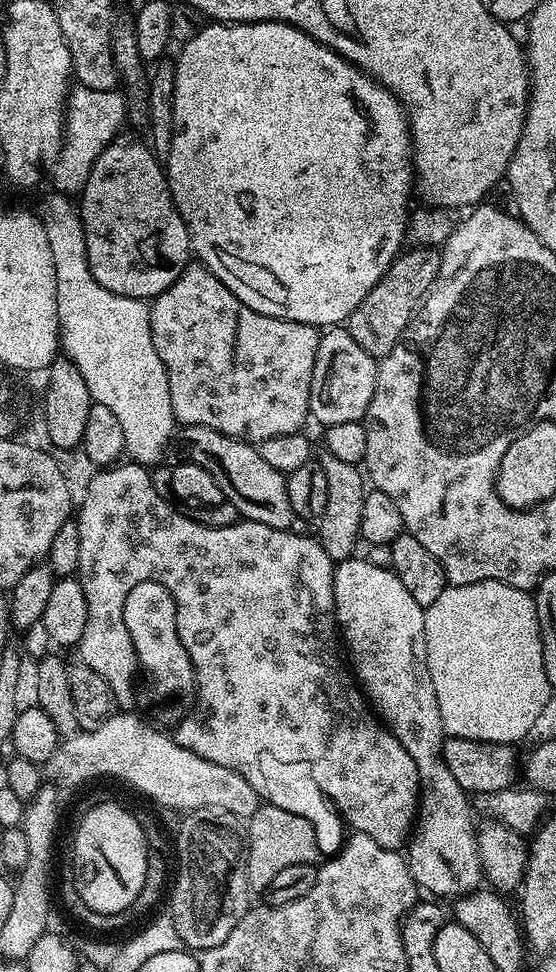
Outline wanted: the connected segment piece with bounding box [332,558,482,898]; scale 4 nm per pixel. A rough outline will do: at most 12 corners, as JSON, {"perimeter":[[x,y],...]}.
{"perimeter":[[341,560],[334,606],[369,705],[414,758],[417,889],[482,884],[469,793],[444,761],[424,607]]}

